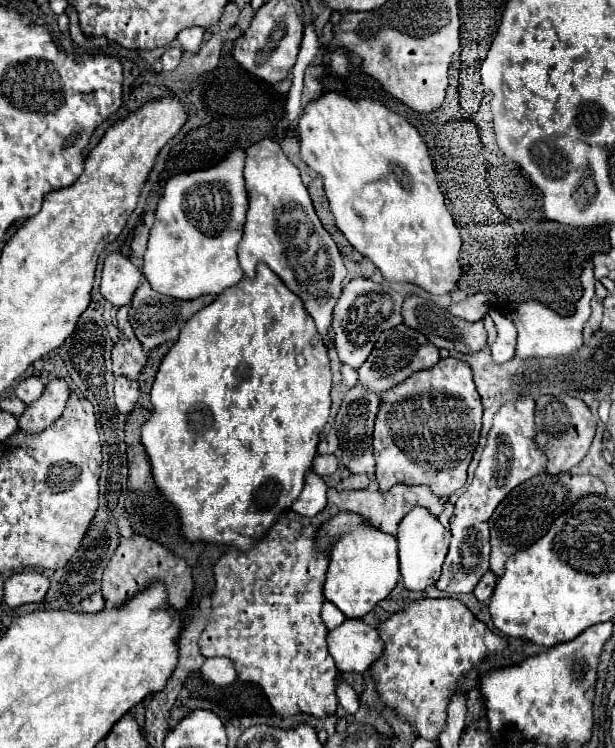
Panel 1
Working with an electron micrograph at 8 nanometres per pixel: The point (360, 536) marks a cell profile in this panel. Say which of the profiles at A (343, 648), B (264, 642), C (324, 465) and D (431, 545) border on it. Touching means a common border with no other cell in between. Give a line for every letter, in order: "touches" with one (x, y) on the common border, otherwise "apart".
A: touches (354, 618)
B: touches (359, 516)
C: apart
D: touches (398, 558)

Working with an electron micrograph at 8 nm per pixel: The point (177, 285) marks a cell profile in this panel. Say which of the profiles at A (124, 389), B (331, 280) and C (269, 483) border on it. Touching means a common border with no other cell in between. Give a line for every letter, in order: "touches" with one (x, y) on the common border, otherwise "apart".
A: apart
B: touches (245, 213)
C: touches (230, 286)

